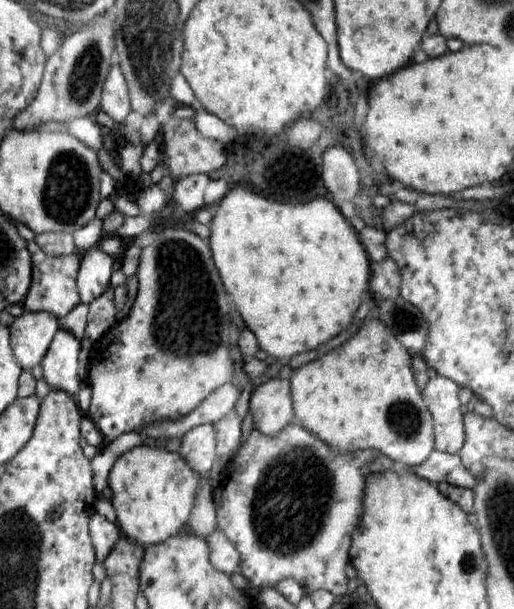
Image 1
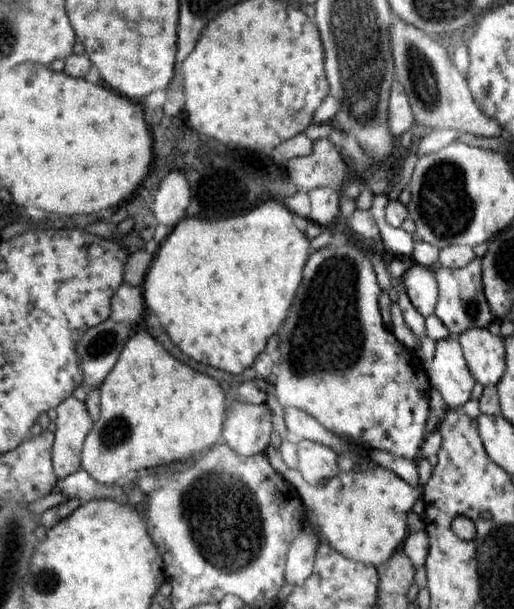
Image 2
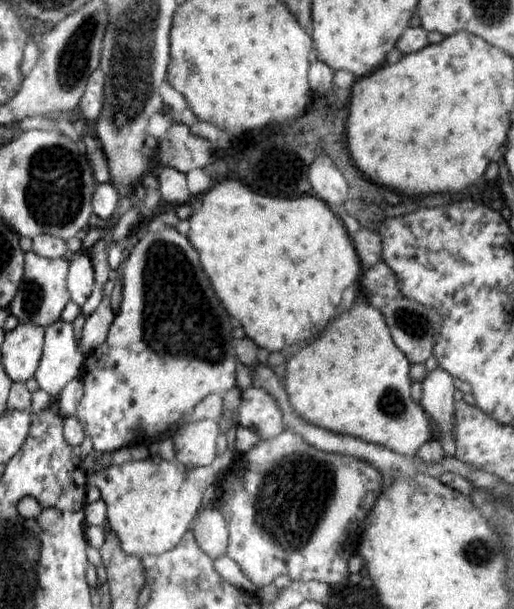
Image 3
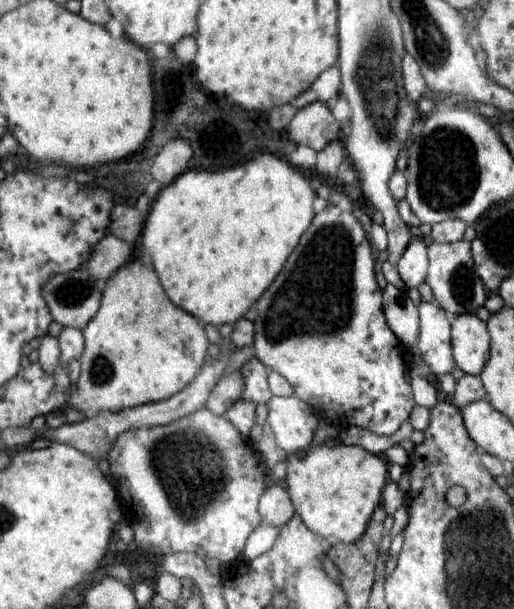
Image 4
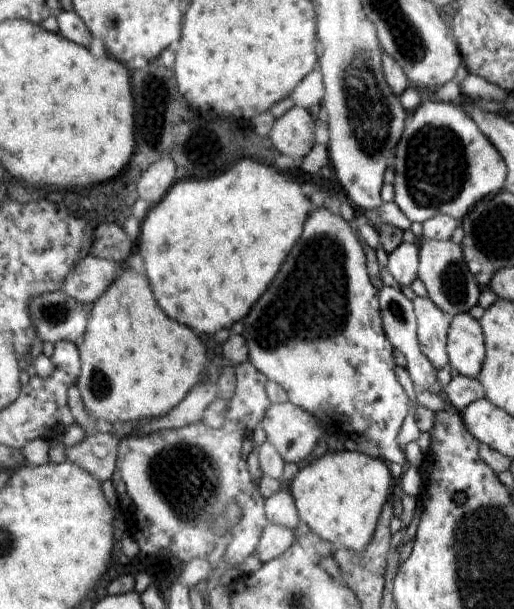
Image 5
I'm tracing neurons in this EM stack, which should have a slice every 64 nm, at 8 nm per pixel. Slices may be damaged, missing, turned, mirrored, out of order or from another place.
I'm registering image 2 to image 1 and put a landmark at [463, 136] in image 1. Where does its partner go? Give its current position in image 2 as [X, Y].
[48, 158]

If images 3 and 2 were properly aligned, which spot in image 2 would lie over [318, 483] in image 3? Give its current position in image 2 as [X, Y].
[194, 504]

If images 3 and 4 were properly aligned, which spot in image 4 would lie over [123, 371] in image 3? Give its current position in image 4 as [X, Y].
[368, 354]

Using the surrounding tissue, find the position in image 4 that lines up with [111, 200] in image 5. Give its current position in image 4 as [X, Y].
[123, 184]

